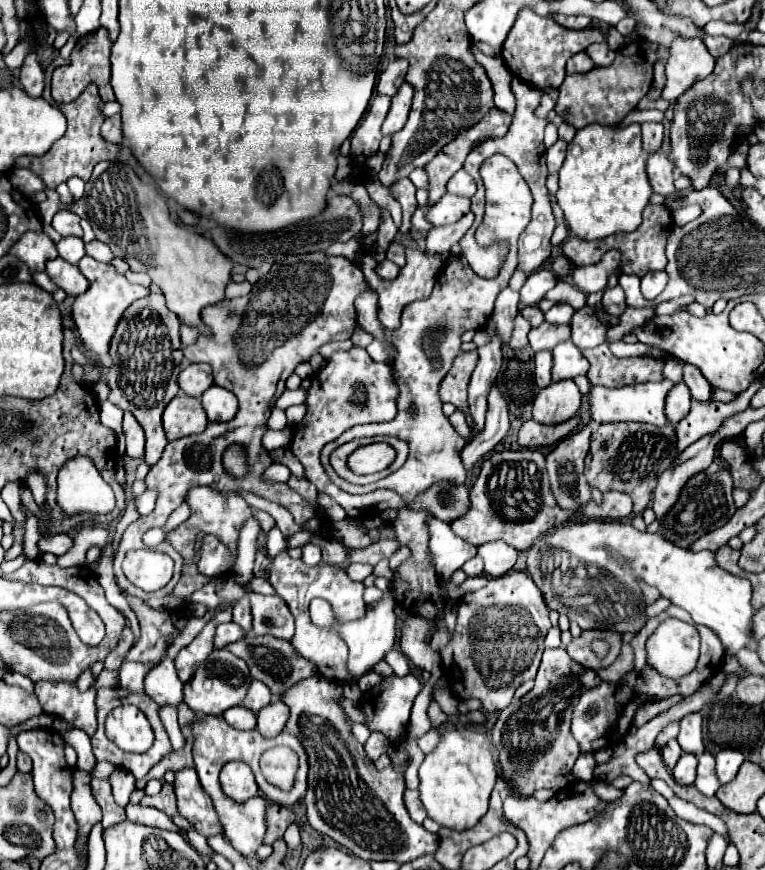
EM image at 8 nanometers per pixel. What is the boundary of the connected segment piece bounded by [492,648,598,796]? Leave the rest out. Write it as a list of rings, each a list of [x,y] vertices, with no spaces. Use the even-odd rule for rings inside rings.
[[[564,648],[544,650],[534,688],[522,696],[520,702],[512,702],[498,714],[492,726],[492,746],[498,750],[502,778],[518,796],[532,796],[532,792],[540,788],[566,786],[566,774],[580,756],[580,746],[570,734],[572,712],[580,694],[598,686],[596,672],[592,672],[590,680],[584,674],[586,668],[574,662]]]

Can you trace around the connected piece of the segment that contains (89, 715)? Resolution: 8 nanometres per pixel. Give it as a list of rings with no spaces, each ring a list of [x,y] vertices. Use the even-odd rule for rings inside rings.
[[[34,682],[34,692],[44,708],[44,712],[72,722],[76,728],[84,730],[88,736],[96,732],[96,692],[80,692],[76,682]]]

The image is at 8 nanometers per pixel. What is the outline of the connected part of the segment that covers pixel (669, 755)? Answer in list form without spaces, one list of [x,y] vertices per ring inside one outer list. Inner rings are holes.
[[[670,740],[670,742],[662,748],[662,760],[664,760],[664,764],[666,764],[670,770],[676,766],[676,762],[678,762],[680,756],[682,756],[682,748],[680,748],[680,744],[678,744],[676,740]]]

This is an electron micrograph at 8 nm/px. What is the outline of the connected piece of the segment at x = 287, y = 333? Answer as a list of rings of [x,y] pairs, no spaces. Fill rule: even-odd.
[[[324,252],[294,254],[274,264],[270,272],[264,274],[252,286],[250,294],[242,298],[234,298],[234,300],[222,300],[218,302],[218,306],[206,306],[206,310],[202,310],[202,320],[206,322],[206,326],[210,326],[210,338],[202,338],[200,334],[192,346],[184,348],[184,356],[188,358],[188,362],[210,364],[214,384],[226,390],[232,390],[240,402],[240,408],[238,408],[238,414],[230,422],[220,422],[220,424],[210,422],[202,434],[184,436],[184,438],[168,442],[158,464],[150,468],[146,476],[146,486],[156,488],[160,496],[158,496],[156,508],[148,516],[130,524],[126,532],[122,534],[122,540],[118,544],[118,554],[114,558],[114,574],[116,574],[116,582],[120,590],[134,594],[136,598],[142,598],[142,600],[150,596],[160,598],[174,590],[174,586],[180,580],[182,556],[168,542],[160,544],[160,552],[166,552],[168,556],[172,556],[176,564],[174,578],[168,582],[168,586],[164,586],[156,594],[146,594],[144,590],[134,588],[126,580],[120,564],[128,550],[144,546],[142,536],[148,528],[166,526],[170,514],[184,502],[192,486],[212,486],[216,490],[238,490],[238,488],[252,490],[288,508],[294,520],[304,524],[310,532],[316,534],[318,528],[326,530],[328,522],[322,516],[322,512],[306,506],[306,502],[296,492],[292,492],[288,484],[270,486],[260,480],[260,474],[272,464],[260,440],[262,440],[262,434],[266,432],[266,420],[278,396],[280,378],[290,376],[300,362],[308,362],[310,356],[322,344],[332,342],[332,340],[348,340],[352,336],[352,330],[356,326],[354,298],[360,292],[364,292],[364,288],[366,288],[366,280],[364,280],[362,270],[342,256],[326,256]],[[228,444],[246,446],[246,462],[248,462],[246,478],[230,478],[226,474],[226,468],[222,466],[222,454],[224,450],[230,448]]]

